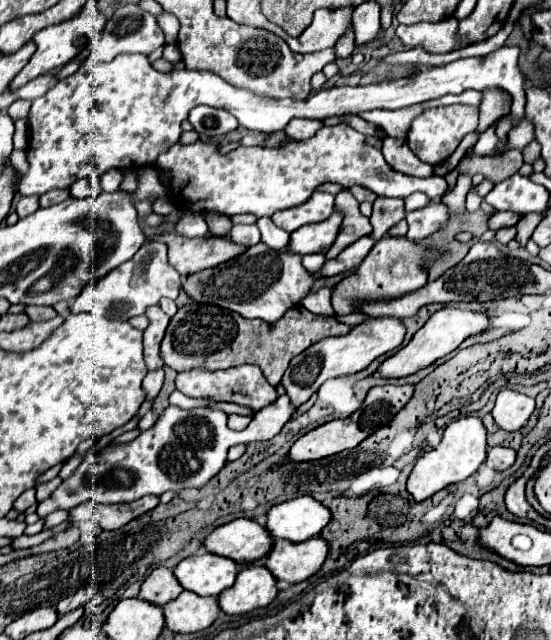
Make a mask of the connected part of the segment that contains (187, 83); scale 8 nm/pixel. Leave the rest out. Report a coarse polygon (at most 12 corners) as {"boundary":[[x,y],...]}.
{"boundary":[[518,46],[414,78],[262,98],[144,54],[88,56],[32,100],[22,196],[136,170],[198,106],[278,132],[500,86]]}

